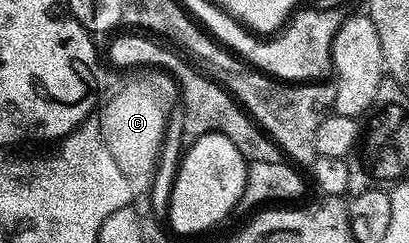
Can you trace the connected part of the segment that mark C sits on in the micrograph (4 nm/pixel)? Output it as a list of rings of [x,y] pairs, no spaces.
[[[146,68],[136,70],[126,76],[126,85],[118,90],[118,94],[109,97],[106,106],[99,111],[100,147],[108,152],[108,160],[126,160],[126,175],[123,176],[124,184],[128,184],[128,196],[124,196],[124,203],[131,207],[136,198],[147,195],[152,189],[158,164],[158,156],[162,148],[162,140],[166,130],[166,124],[172,114],[172,110],[179,103],[179,85],[174,76],[163,69]]]

